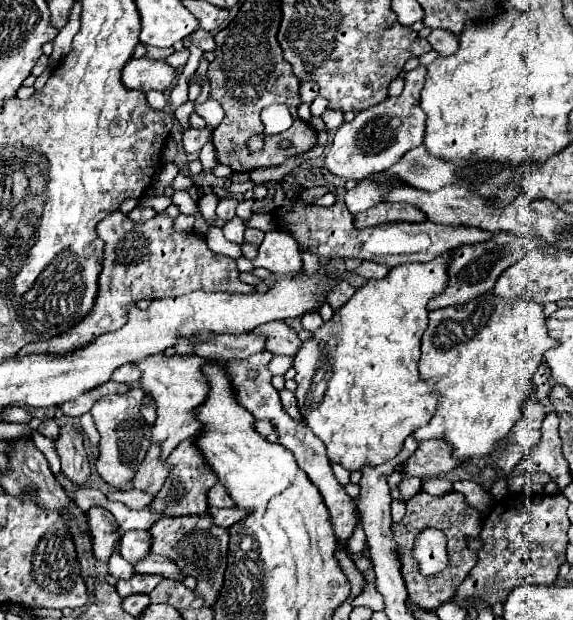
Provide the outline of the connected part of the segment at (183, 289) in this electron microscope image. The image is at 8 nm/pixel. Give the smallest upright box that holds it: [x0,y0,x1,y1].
[17,210,255,358]

